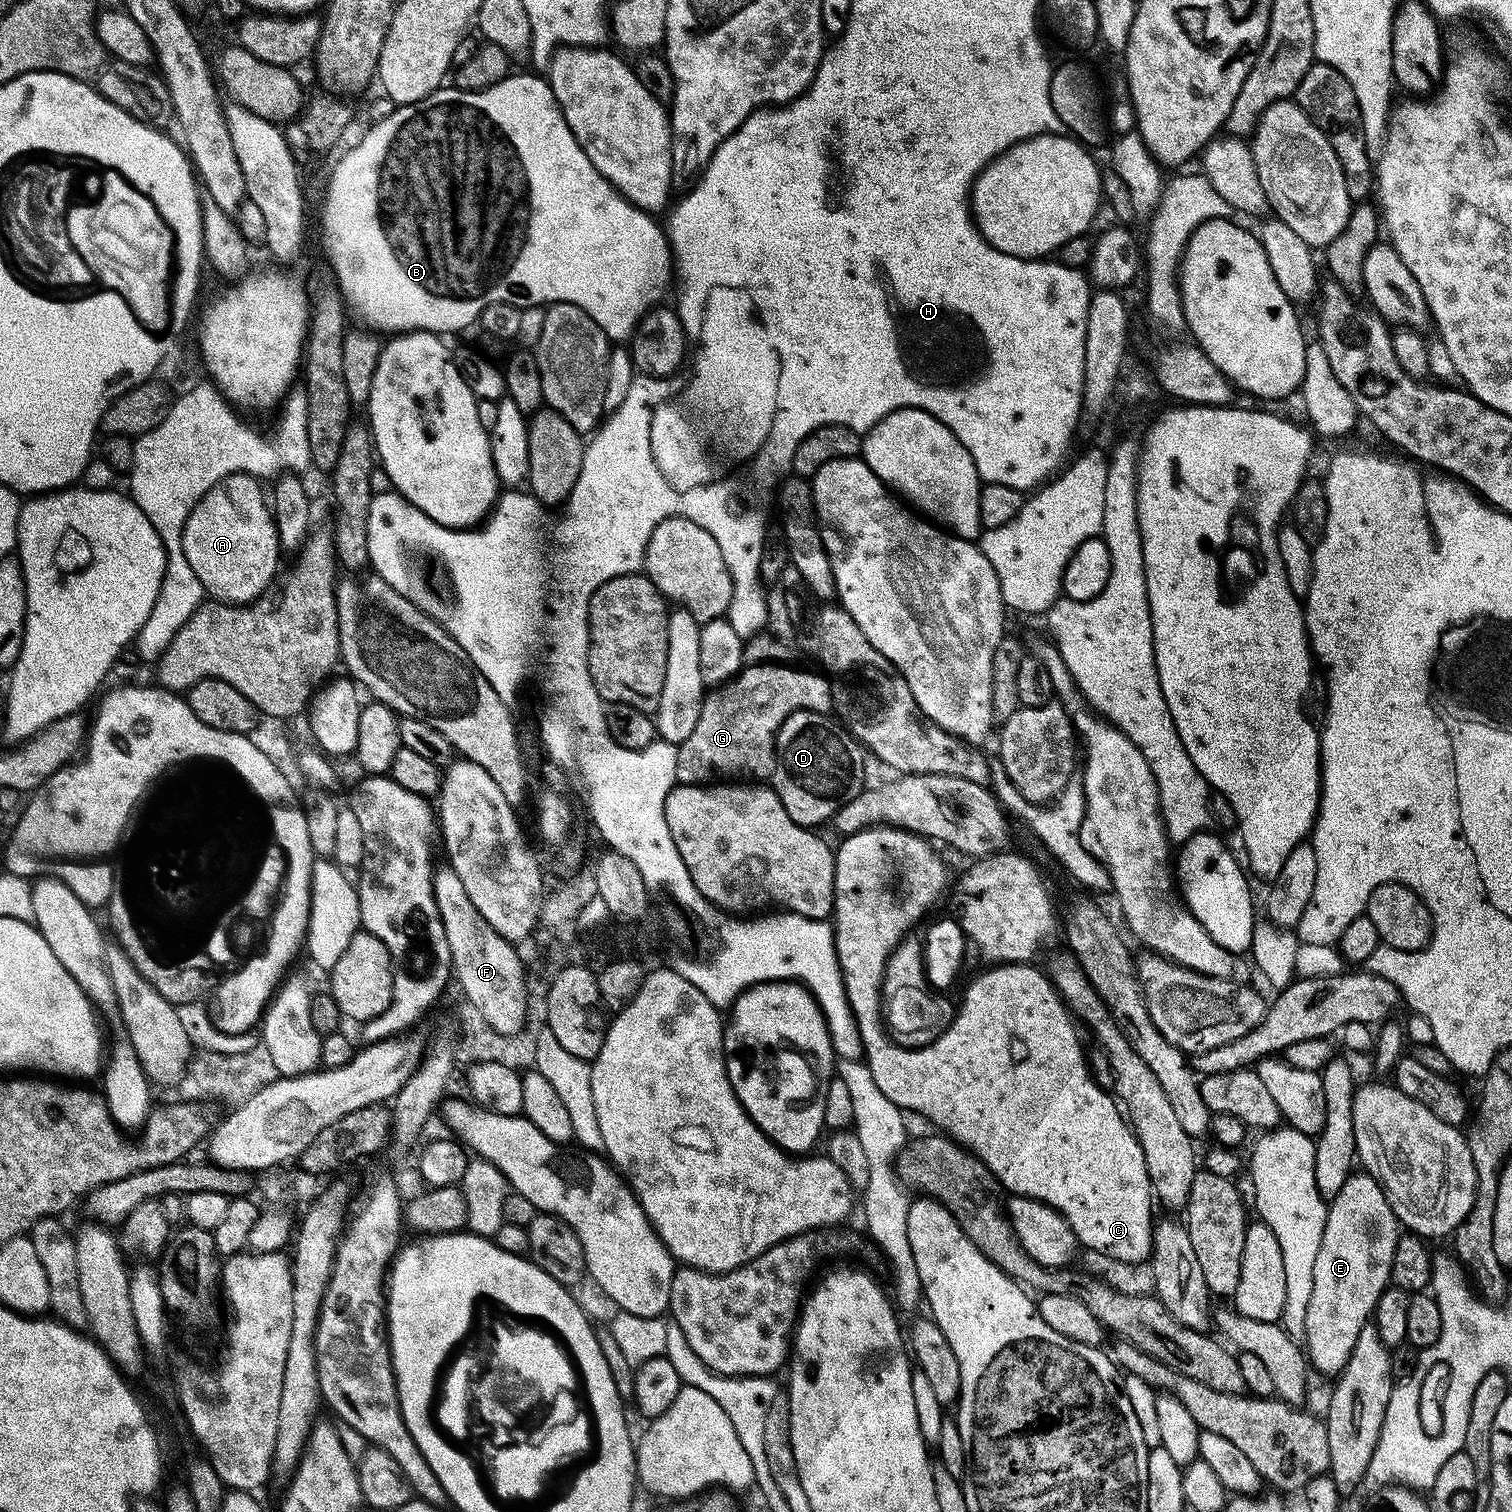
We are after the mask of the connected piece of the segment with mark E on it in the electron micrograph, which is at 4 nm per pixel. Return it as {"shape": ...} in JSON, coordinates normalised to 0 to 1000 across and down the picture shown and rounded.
{"shape":[[[901,774],[895,774],[890,779],[888,787],[885,788],[878,796],[877,813],[874,813],[874,824],[872,824],[872,832],[869,832],[869,854],[866,855],[866,864],[864,865],[862,888],[867,904],[876,910],[886,911],[888,907],[898,882],[908,872],[911,858],[919,851],[920,837],[923,827],[927,819],[927,812],[925,806],[920,799],[920,795],[915,786]]]}

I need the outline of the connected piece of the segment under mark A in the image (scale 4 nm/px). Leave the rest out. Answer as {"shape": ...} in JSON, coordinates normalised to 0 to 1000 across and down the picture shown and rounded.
{"shape":[[[162,312],[152,313],[145,317],[124,341],[120,351],[120,364],[141,397],[165,399],[178,391],[183,383],[183,375],[187,368],[185,354],[176,323],[175,325],[172,320],[170,315]]]}

